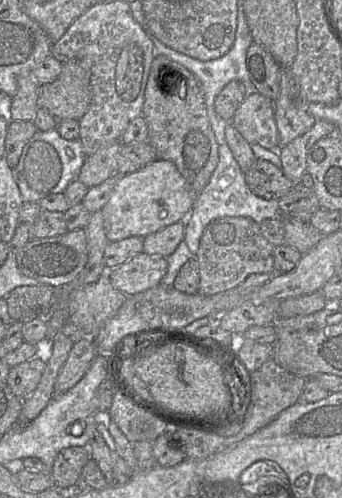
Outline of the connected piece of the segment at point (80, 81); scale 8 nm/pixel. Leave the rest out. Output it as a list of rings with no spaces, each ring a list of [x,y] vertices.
[[[77,59],[62,63],[62,71],[51,83],[39,86],[38,105],[46,108],[57,120],[79,120],[88,110],[91,102],[91,87],[88,72]]]

